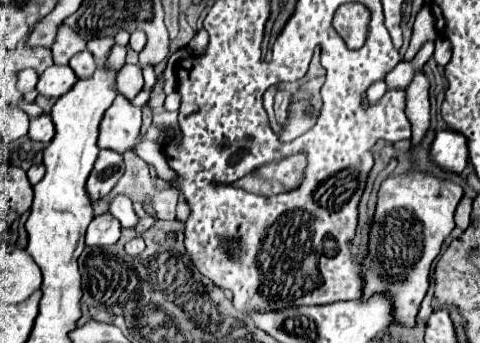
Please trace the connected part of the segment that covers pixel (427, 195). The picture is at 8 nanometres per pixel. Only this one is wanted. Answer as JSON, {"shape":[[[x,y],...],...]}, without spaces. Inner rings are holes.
{"shape":[[[415,169],[405,175],[391,175],[383,181],[369,237],[369,255],[363,263],[363,295],[391,295],[395,301],[395,323],[407,327],[415,325],[415,315],[429,287],[431,263],[455,227],[453,213],[461,197],[461,185]]]}

